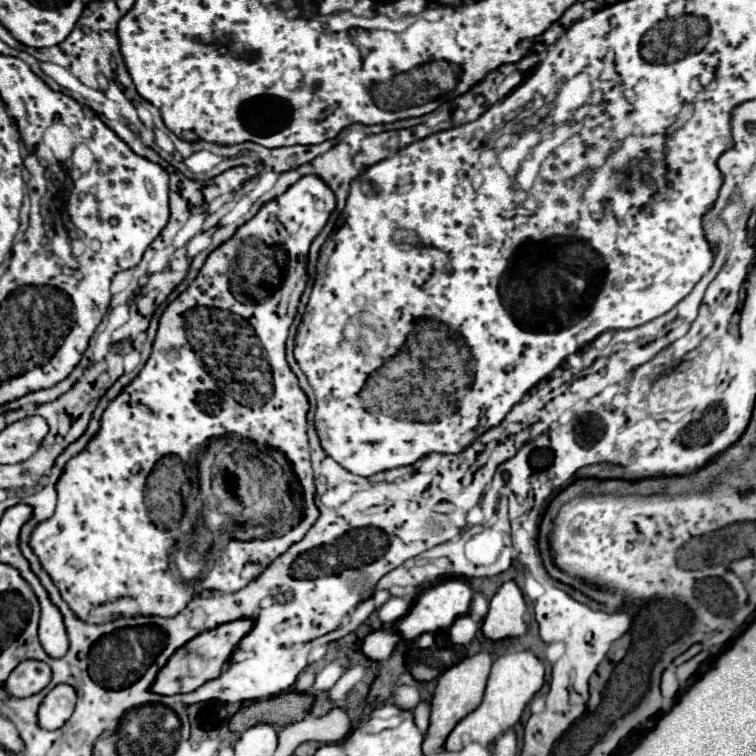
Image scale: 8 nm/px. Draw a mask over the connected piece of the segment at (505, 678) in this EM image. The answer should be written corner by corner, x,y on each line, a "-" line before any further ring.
520,650
520,652
510,652
496,658
492,664
492,672
488,678
482,704
472,714
462,718
462,722
458,722
458,726
452,730
452,734
446,740
446,750
452,750
452,752
462,750
464,740
490,746
496,740
496,736
500,736
504,730
512,728
520,720
526,704
542,686
544,686
544,664
536,658
534,652

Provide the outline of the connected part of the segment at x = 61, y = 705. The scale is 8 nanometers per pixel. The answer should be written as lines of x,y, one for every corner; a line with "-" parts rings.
58,684
54,690
48,692
44,702
38,710
38,724
46,730
58,730
66,724
70,714
76,706
76,694
74,688
68,684

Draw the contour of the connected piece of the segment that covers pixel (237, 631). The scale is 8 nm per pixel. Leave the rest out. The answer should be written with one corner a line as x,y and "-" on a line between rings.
240,618
240,620
222,624
222,626
214,628
214,630
208,630
208,632
192,638
180,650
176,650
176,654
168,660
168,664
158,672
152,690
158,692
158,694
164,694
164,696
172,696
172,694
182,694
182,692
192,692
192,690
200,688
202,684
218,678
222,674
224,664
228,664
232,652
238,648
240,640
252,628
254,628
254,620

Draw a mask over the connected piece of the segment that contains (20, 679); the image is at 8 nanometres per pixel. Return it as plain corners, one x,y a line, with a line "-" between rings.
24,660
12,670
4,688
14,698
28,698
44,690
50,684
50,678
52,678
52,670
46,662

